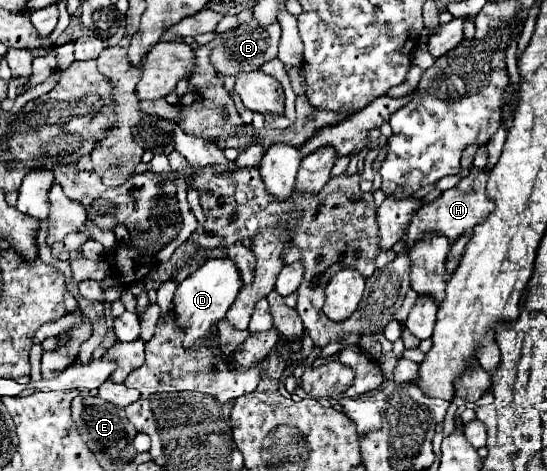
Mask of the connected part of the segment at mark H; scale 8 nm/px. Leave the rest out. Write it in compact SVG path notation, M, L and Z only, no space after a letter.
M502 121L498 133L496 133L496 135L490 139L490 143L486 145L486 147L490 149L490 159L492 159L492 161L488 161L486 169L472 169L466 177L462 177L462 179L458 181L458 185L454 185L454 187L448 189L448 191L442 191L442 195L440 195L436 201L432 201L432 203L420 207L420 209L416 211L416 215L412 217L410 225L408 225L406 243L404 243L404 239L402 239L402 241L398 241L392 249L394 249L396 253L408 251L422 235L426 235L426 233L430 233L430 231L440 231L440 233L444 233L450 241L454 241L454 239L458 239L462 233L472 231L474 225L478 225L482 219L486 219L486 217L492 213L492 209L494 209L494 203L492 203L490 197L486 195L486 181L488 181L488 173L492 171L492 165L500 159L504 141L506 141L506 131L504 131L504 121Z

